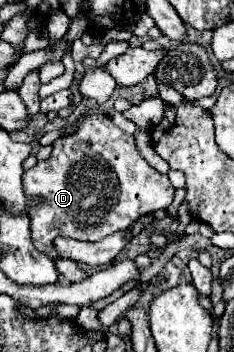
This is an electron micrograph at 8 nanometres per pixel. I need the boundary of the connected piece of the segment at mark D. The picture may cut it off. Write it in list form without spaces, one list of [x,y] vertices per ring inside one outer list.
[[[95,113],[79,119],[77,133],[69,137],[59,137],[53,143],[51,157],[39,161],[33,169],[23,173],[23,191],[27,191],[27,201],[39,199],[37,205],[29,207],[31,219],[31,241],[35,249],[43,255],[55,259],[53,237],[65,235],[77,241],[97,243],[103,237],[131,227],[139,217],[155,213],[157,209],[167,209],[173,201],[175,187],[169,183],[167,175],[157,173],[137,151],[133,135],[125,135],[107,115]]]

